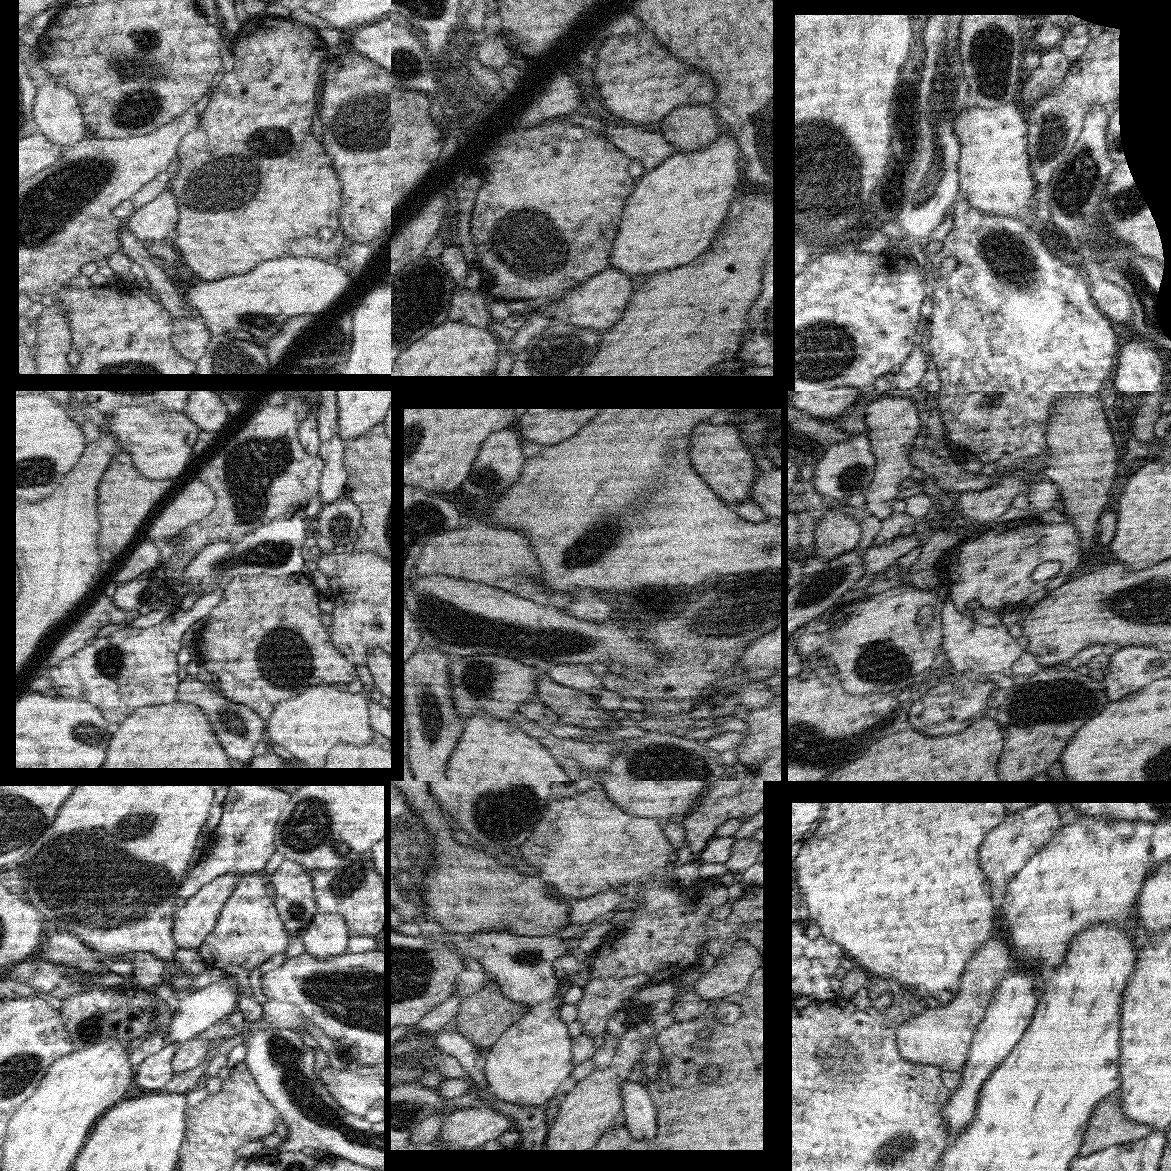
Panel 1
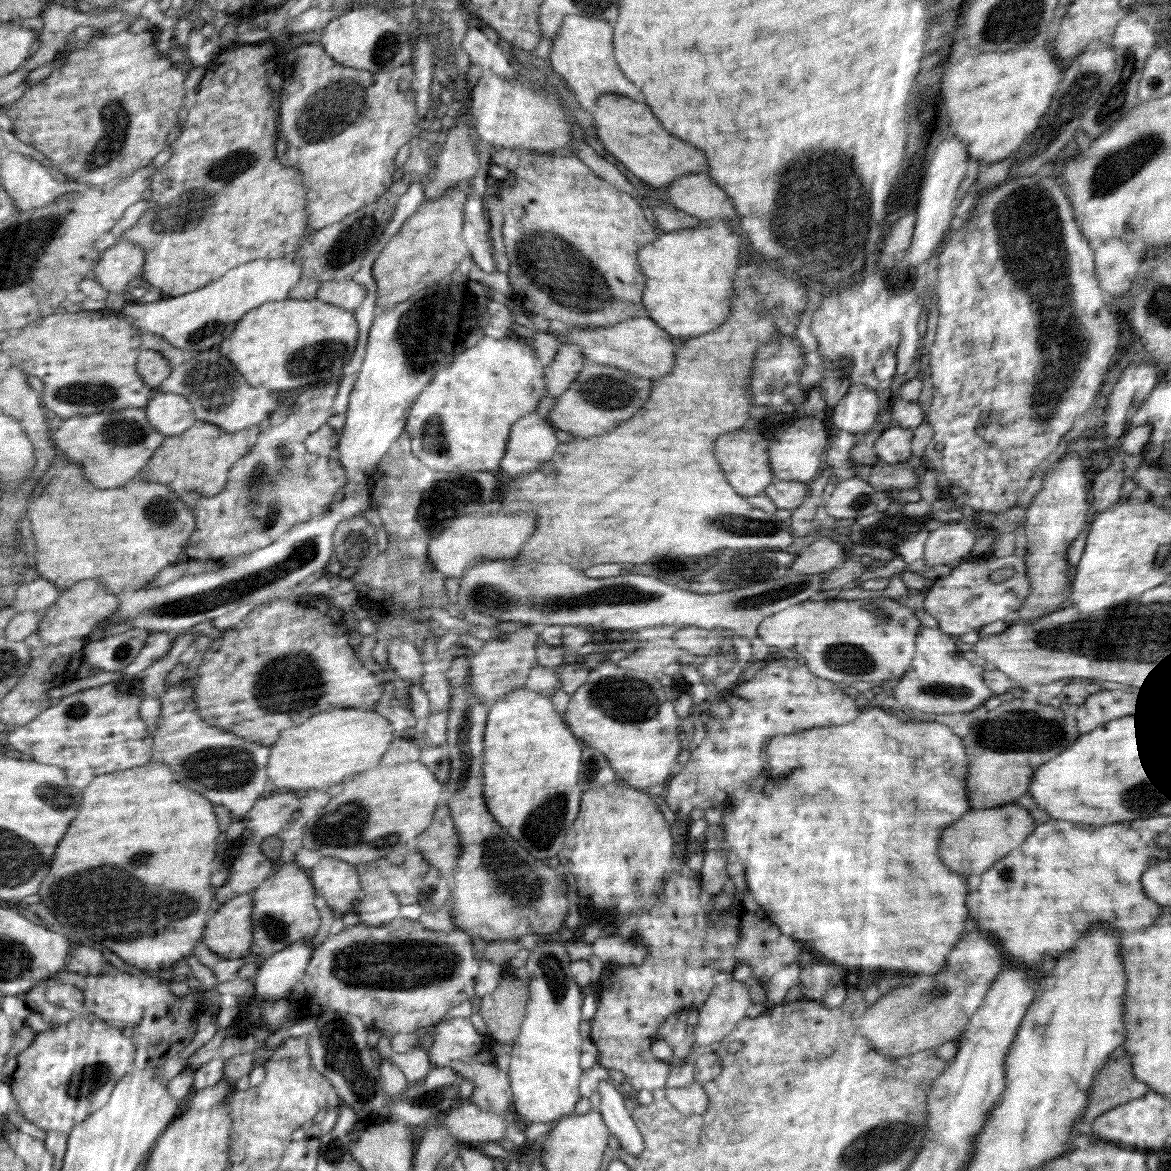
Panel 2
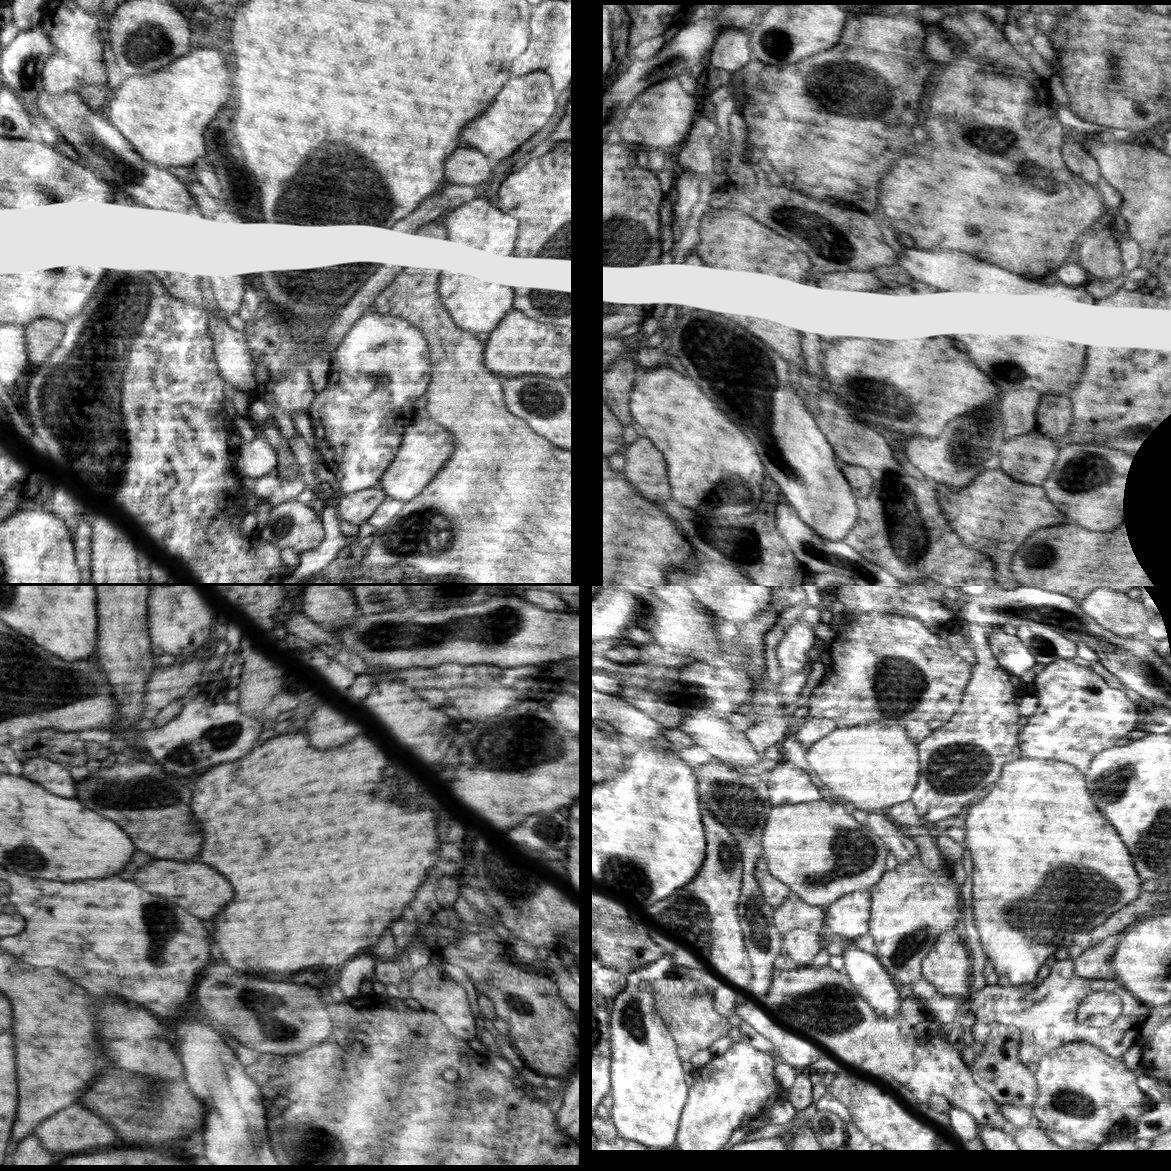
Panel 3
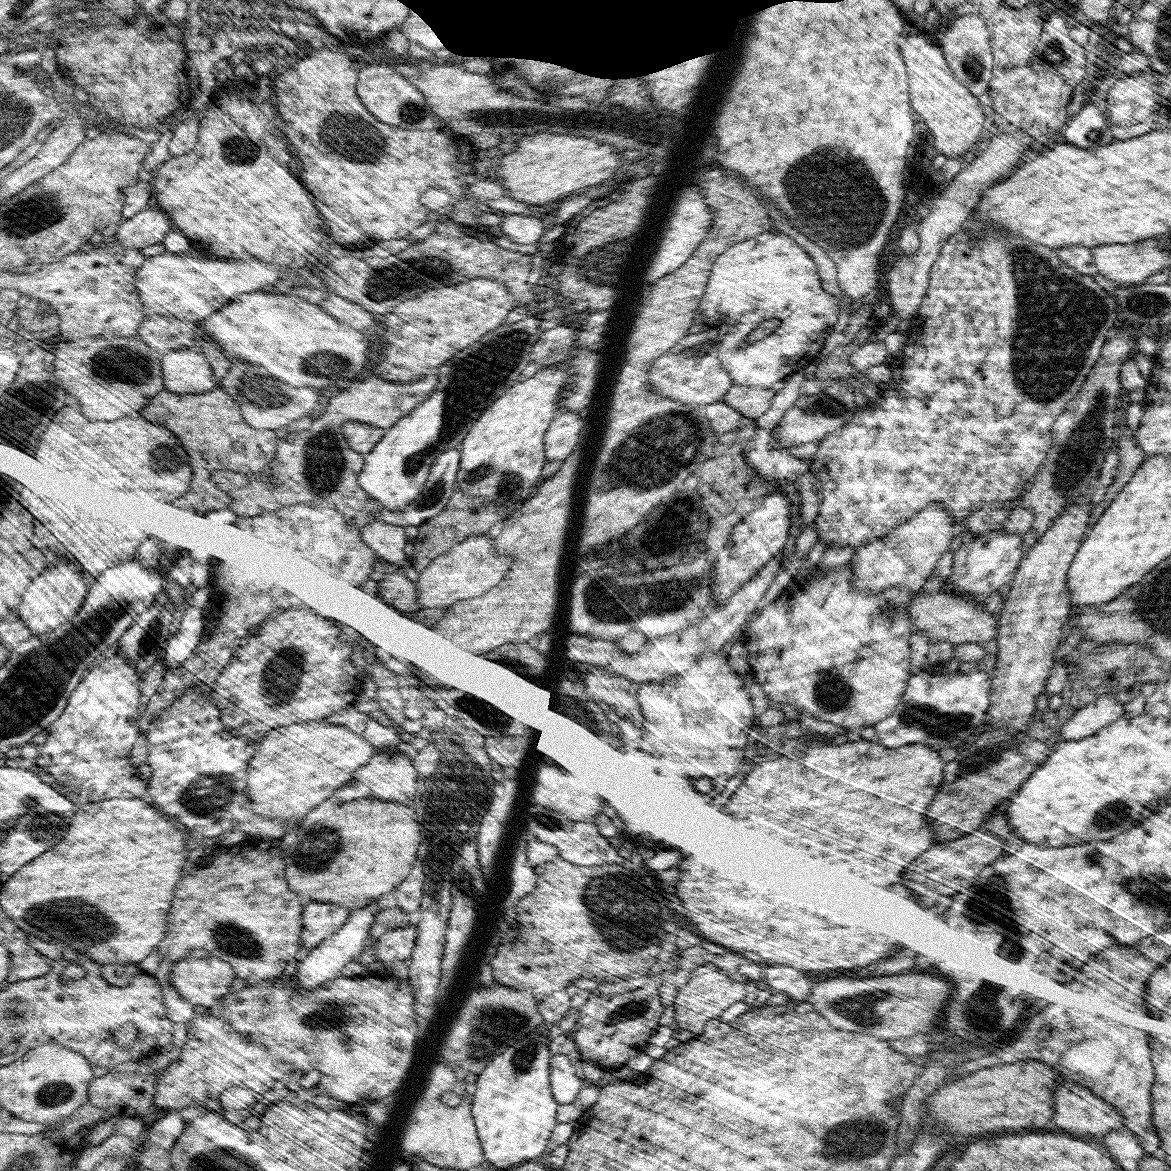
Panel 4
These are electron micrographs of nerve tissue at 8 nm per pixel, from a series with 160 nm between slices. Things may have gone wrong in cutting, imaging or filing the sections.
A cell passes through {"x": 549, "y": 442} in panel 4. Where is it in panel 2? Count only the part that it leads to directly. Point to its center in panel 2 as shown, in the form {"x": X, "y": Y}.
{"x": 533, "y": 438}

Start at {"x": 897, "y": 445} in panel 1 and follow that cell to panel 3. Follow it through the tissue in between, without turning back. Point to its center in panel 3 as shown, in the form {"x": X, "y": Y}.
{"x": 258, "y": 459}

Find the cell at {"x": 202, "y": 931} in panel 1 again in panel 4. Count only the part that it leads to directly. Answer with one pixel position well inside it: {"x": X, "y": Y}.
{"x": 200, "y": 981}

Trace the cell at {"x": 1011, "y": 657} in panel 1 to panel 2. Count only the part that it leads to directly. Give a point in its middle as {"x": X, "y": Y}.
{"x": 946, "y": 684}

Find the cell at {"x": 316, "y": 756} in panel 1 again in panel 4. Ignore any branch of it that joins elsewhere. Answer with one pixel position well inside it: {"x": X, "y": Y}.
{"x": 291, "y": 771}

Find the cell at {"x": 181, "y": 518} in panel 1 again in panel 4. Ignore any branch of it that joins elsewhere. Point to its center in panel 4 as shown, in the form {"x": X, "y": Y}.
{"x": 107, "y": 472}

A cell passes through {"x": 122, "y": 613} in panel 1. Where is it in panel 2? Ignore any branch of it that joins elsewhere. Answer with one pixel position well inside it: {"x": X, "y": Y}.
{"x": 49, "y": 668}

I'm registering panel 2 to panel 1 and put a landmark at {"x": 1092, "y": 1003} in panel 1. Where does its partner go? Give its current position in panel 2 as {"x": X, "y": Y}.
{"x": 1106, "y": 964}

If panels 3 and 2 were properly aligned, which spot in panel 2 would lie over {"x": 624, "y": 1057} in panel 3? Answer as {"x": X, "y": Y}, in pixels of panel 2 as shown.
{"x": 564, "y": 1049}

